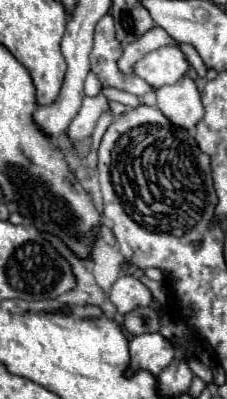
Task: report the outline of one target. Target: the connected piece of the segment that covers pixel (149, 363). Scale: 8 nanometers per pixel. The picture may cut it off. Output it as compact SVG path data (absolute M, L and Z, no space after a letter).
M160 332L138 334L130 340L130 372L146 368L158 376L172 362L174 354L174 344Z

